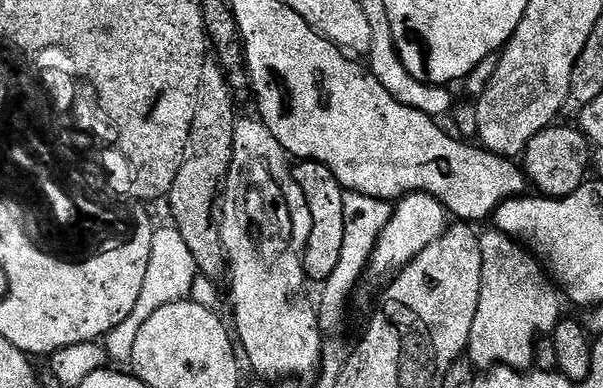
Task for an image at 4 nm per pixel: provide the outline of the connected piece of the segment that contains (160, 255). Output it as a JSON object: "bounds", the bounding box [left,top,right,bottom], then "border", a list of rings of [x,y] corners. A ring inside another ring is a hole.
{"bounds":[104,225,200,364],"border":[[[166,225],[158,232],[150,235],[150,256],[148,257],[148,273],[144,276],[144,286],[140,289],[140,298],[137,299],[132,313],[116,325],[104,337],[106,354],[115,364],[129,364],[132,357],[132,345],[136,345],[136,333],[140,333],[144,321],[156,313],[156,309],[164,309],[164,305],[179,303],[181,299],[190,299],[193,296],[194,282],[200,279],[200,272],[196,261],[192,261],[192,252],[184,242],[184,237],[180,237],[178,230],[173,225]]]}

